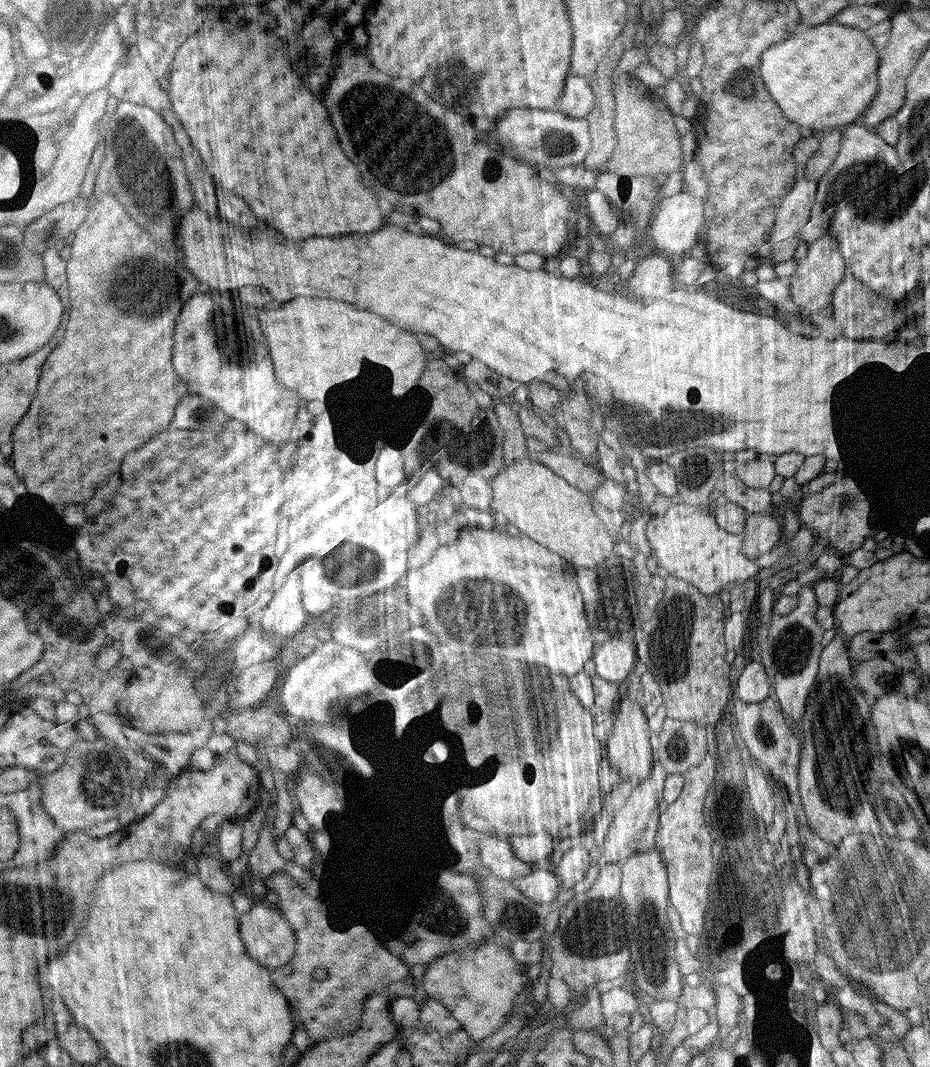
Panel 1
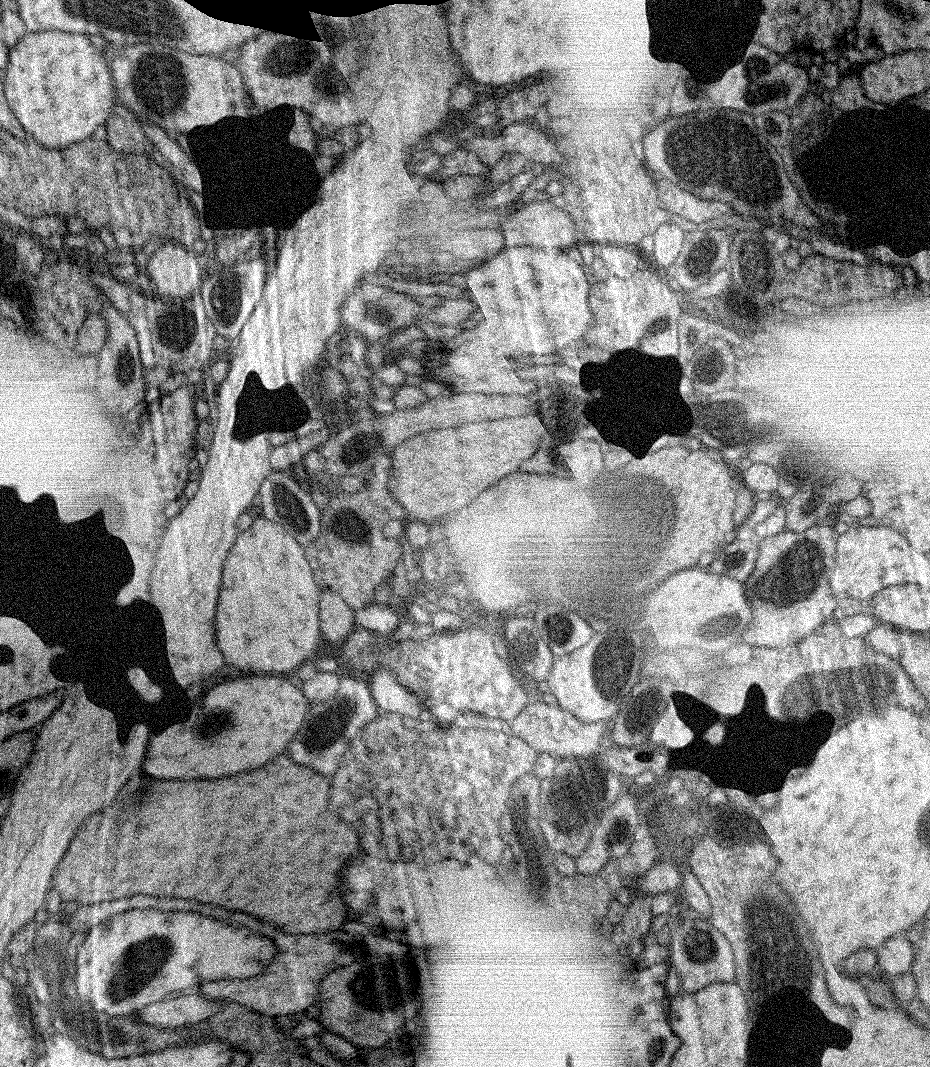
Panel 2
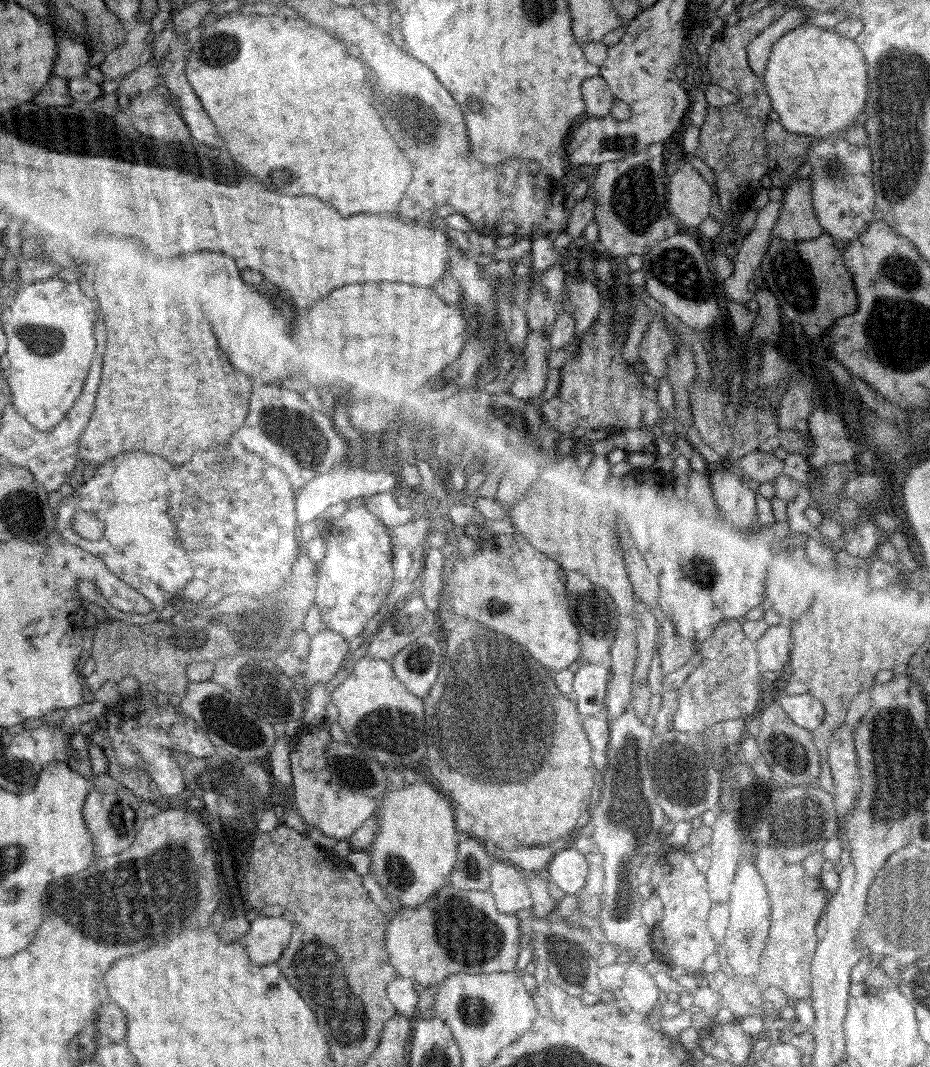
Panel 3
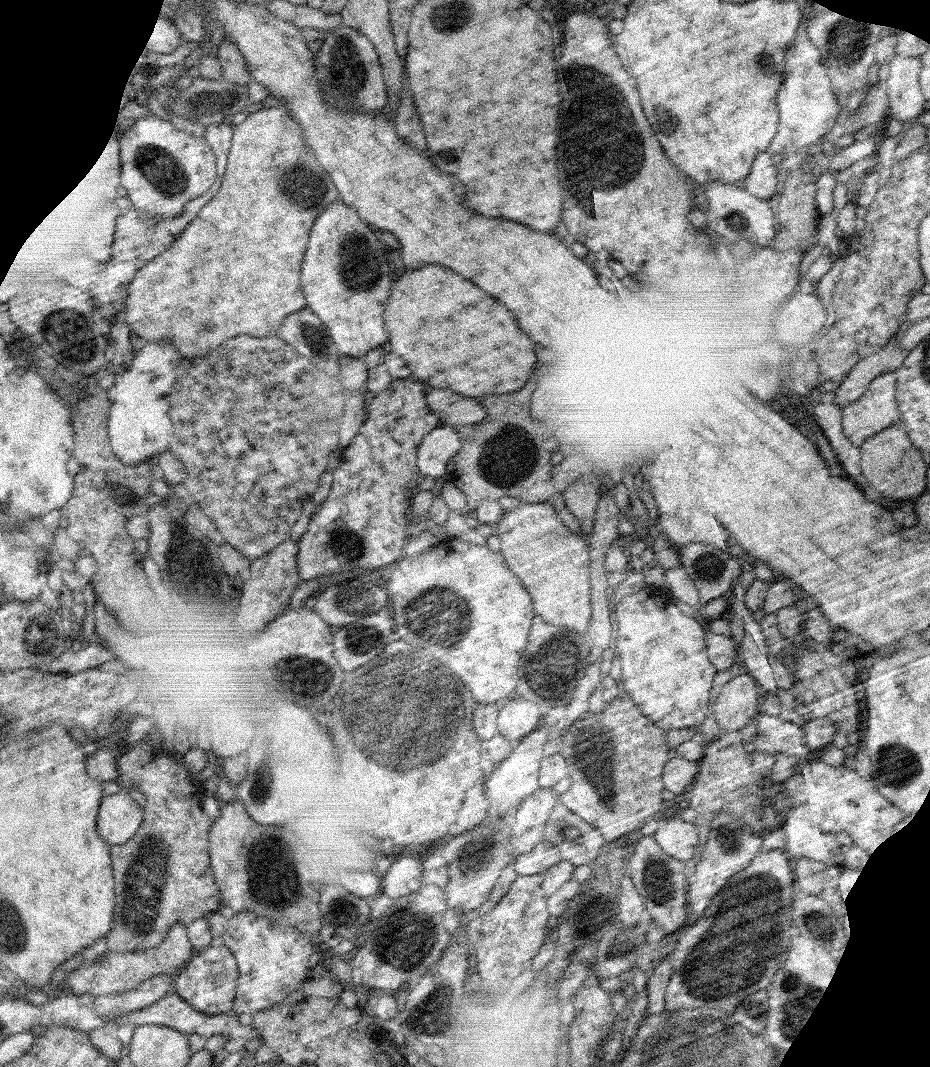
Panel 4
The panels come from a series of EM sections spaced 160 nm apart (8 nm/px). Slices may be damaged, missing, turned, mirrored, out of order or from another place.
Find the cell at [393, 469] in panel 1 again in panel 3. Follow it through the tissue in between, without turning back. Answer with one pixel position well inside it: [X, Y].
[341, 483]

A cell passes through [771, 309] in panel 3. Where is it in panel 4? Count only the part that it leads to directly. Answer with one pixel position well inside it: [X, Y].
[851, 388]

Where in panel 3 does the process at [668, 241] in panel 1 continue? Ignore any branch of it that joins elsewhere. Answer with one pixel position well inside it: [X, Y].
[689, 193]

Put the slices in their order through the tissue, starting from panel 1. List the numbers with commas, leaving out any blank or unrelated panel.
1, 4, 2, 3

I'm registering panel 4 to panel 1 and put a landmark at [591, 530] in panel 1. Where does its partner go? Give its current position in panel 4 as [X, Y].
[572, 583]

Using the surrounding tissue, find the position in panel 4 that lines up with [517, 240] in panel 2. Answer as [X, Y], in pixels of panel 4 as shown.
[727, 683]

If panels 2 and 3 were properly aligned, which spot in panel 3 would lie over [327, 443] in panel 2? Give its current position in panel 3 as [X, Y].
[536, 406]

